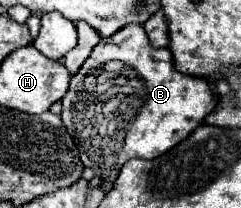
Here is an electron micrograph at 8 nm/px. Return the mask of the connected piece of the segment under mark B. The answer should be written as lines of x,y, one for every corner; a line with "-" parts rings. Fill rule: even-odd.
129,24
115,32
111,38
101,38
101,42
93,48
91,56
79,68
79,72
71,78
69,90
61,102
61,120
69,136
77,144
79,160
85,168
91,168
95,176
101,178
99,188
103,192
109,192
115,186
117,174
127,160
153,160
169,152
175,144
183,142
197,126
205,122
205,118
215,110
219,100
205,78
177,72
169,62
169,50
153,48
147,40
143,26

